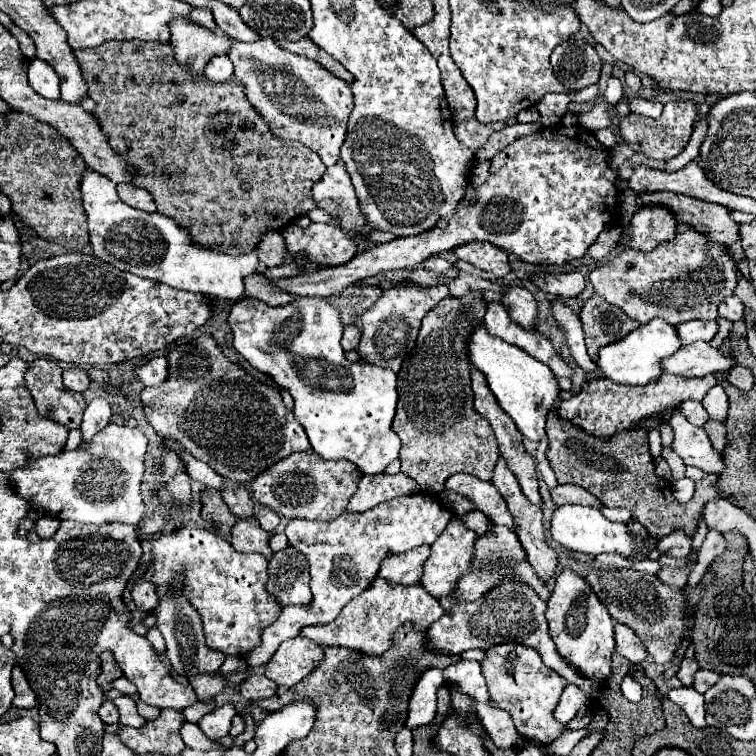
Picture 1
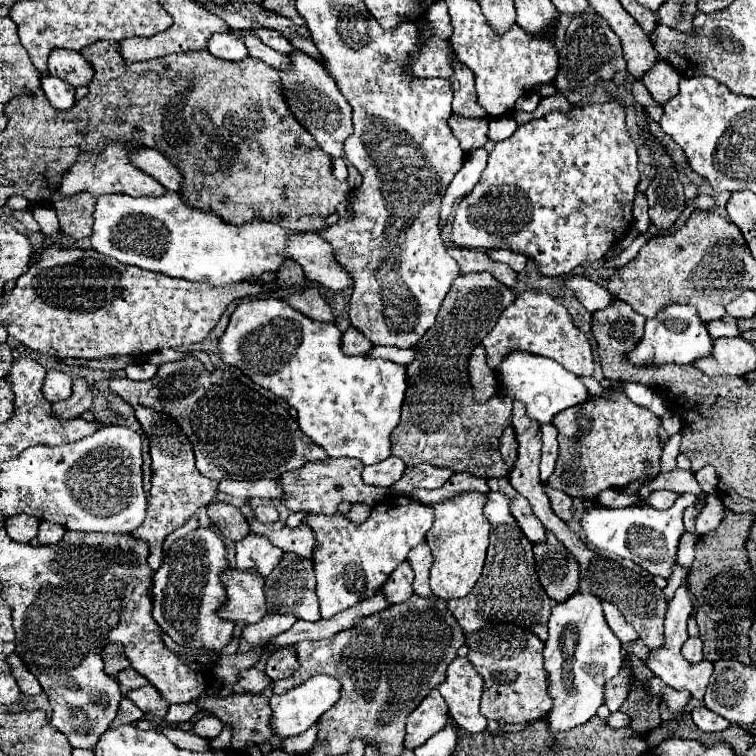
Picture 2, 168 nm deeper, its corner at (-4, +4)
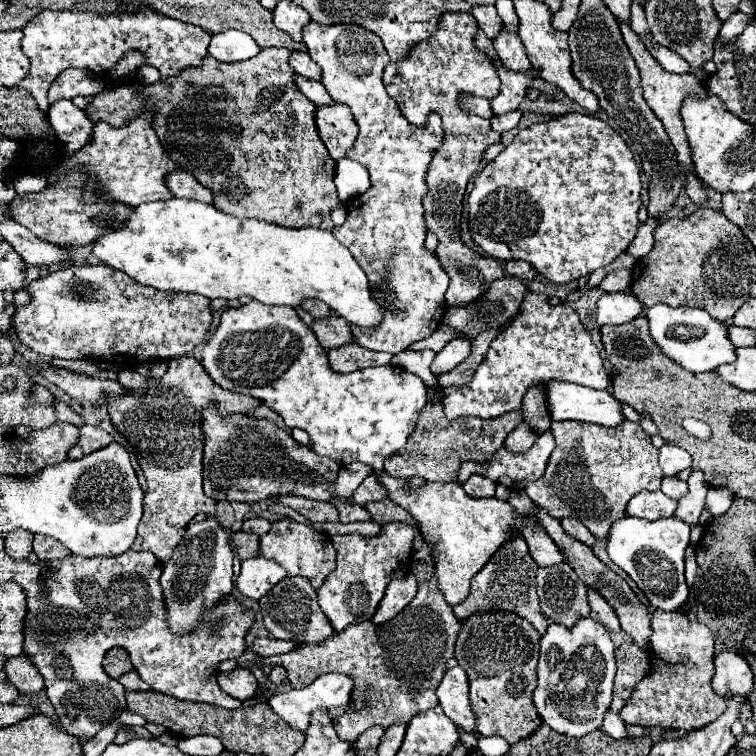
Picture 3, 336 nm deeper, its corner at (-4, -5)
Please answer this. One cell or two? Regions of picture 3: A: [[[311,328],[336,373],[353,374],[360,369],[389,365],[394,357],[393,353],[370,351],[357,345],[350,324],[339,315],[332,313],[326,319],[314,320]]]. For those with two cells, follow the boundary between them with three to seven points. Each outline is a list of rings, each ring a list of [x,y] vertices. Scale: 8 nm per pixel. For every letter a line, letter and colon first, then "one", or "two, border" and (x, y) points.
A: two, border (354, 342), (331, 348), (327, 352)

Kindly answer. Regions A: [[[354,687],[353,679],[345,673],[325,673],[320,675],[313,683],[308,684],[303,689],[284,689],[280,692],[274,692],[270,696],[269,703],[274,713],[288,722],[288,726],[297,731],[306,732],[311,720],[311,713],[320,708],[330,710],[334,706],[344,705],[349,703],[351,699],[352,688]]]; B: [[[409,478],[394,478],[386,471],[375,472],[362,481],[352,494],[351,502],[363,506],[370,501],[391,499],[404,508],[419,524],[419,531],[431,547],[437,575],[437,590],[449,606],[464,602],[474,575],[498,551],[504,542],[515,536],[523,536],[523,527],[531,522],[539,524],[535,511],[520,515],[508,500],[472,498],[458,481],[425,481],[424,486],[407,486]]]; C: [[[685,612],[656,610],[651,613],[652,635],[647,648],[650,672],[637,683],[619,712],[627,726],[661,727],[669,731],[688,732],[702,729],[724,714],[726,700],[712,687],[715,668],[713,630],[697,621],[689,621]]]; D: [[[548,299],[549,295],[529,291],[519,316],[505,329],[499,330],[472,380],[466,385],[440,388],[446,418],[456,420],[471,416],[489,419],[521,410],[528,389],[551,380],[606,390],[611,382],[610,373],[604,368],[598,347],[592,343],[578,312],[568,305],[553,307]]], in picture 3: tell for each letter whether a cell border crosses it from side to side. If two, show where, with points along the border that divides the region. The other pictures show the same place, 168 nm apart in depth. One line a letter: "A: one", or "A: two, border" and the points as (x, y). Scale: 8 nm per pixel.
A: one
B: two, border (375, 474), (376, 480), (385, 490), (387, 497)
C: one
D: one

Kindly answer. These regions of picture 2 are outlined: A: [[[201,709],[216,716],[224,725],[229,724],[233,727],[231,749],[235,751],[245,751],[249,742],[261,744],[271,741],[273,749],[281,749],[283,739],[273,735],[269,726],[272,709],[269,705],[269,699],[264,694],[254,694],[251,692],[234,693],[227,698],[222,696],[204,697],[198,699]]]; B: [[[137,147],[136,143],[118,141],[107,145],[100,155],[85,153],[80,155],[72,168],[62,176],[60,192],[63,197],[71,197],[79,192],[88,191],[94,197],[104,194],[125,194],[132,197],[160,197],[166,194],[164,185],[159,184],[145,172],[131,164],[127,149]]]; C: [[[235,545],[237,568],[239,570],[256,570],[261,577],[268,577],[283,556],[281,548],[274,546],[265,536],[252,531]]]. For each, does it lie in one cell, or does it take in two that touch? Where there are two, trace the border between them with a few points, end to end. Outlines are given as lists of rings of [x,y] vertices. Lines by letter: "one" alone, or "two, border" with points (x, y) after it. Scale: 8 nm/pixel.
A: one
B: one
C: one

